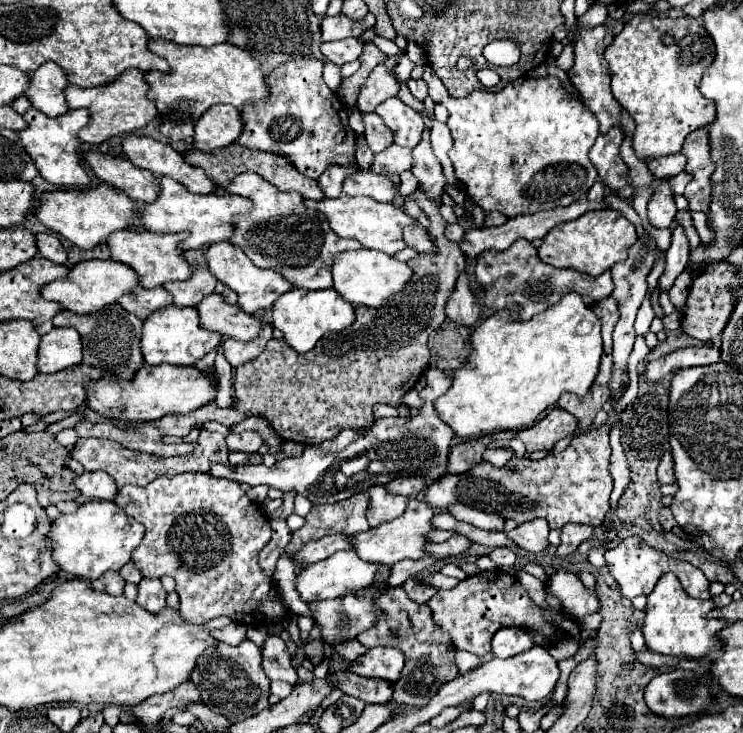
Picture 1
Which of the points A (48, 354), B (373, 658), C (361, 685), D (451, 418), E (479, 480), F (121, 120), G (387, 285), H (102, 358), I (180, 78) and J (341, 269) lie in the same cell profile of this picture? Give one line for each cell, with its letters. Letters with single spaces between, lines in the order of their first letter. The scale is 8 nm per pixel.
A
B
C
D
E
F
G J
H
I

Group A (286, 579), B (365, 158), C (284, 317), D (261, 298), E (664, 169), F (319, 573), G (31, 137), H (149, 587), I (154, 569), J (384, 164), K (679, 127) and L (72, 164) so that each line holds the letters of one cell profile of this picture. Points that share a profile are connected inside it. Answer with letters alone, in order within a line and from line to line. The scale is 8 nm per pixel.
A
B
C
D
E
F
G L
H
I
J
K

